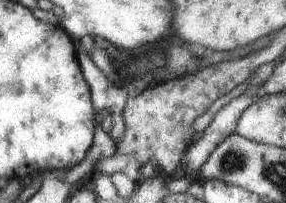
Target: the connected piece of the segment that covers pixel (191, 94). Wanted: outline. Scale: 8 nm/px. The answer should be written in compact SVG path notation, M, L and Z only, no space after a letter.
M247 56L240 60L218 63L177 80L146 88L141 95L129 96L123 113L125 134L115 156L134 155L143 166L151 157L159 162L160 173L174 179L182 169L185 151L198 136L191 134L192 123L205 114L214 101L229 94L247 81Z

